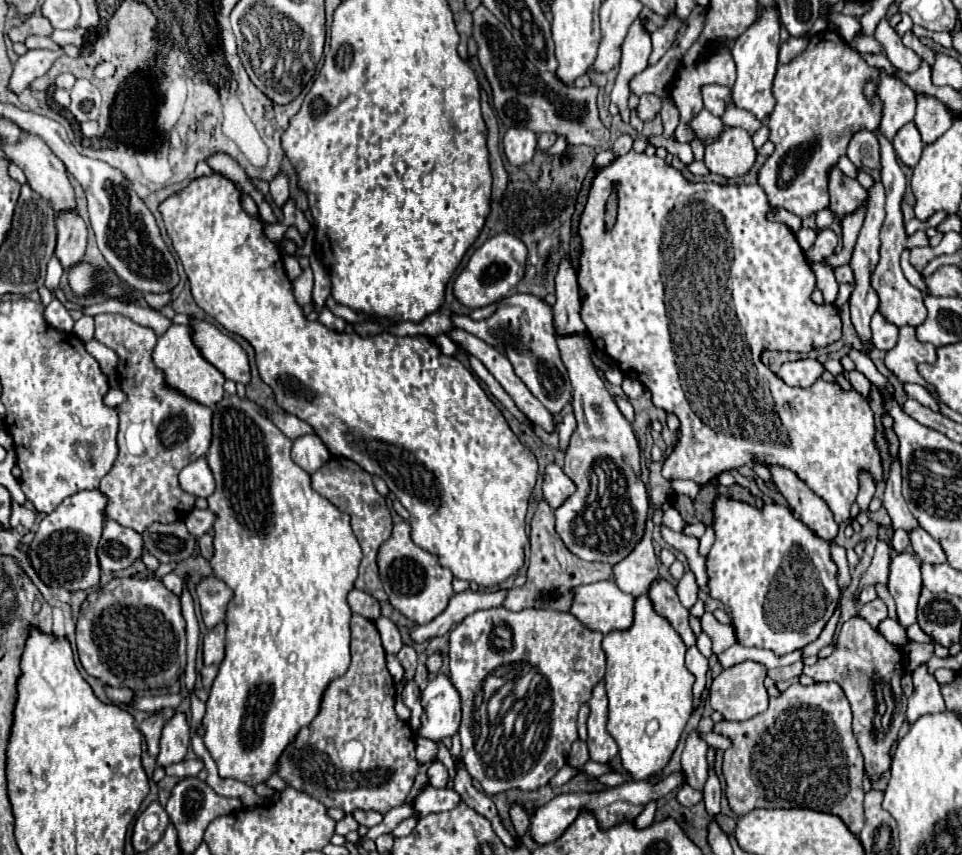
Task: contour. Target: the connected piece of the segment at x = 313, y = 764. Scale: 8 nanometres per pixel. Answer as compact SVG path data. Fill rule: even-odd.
M352 615L350 631L350 669L326 687L318 715L308 727L298 731L298 743L294 739L282 751L276 773L286 785L304 791L326 807L338 807L344 813L374 809L384 815L406 803L420 765L414 755L412 729L394 711L396 685L386 669L386 653L376 625L362 615ZM348 739L358 739L366 749L356 771L342 767L338 759L338 749Z

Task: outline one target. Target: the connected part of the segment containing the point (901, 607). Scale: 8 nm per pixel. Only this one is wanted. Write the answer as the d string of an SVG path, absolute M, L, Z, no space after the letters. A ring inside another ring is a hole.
M900 553L890 563L890 581L888 591L896 601L898 623L908 629L916 623L916 607L918 595L922 589L920 579L920 561L910 553Z

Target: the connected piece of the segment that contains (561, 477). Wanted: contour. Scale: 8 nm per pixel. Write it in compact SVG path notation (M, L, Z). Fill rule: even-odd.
M550 463L546 467L542 491L550 507L556 509L558 505L562 505L562 501L566 501L566 497L570 497L570 493L574 493L574 483L566 477L566 473L556 463Z

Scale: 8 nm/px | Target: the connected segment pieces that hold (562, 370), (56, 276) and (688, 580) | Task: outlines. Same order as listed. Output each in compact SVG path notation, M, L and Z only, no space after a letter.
M514 291L512 295L502 297L496 303L496 311L484 319L474 323L472 319L462 319L462 315L450 315L454 327L462 327L464 331L480 337L488 345L498 351L504 351L508 361L512 363L516 375L524 381L530 393L550 411L558 413L572 399L568 371L560 359L558 345L554 341L554 319L550 307L532 293Z
M52 257L48 261L48 275L46 275L46 283L44 285L52 291L54 287L58 287L60 277L62 277L62 265L60 265L60 261L56 257Z
M686 573L686 575L680 579L676 591L678 591L678 597L680 597L682 605L684 605L686 609L690 609L690 607L696 603L696 599L698 599L698 597L696 597L696 595L698 595L698 585L696 585L694 575L692 575L692 573Z

